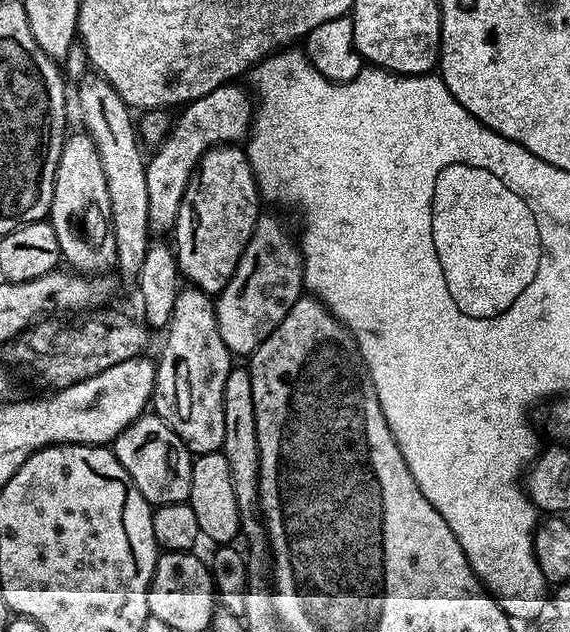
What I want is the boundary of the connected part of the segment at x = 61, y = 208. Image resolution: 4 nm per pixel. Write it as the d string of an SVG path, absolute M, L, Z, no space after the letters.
M77 130L64 142L59 166L55 174L54 194L48 221L54 226L61 259L73 271L81 275L105 275L116 265L113 214L110 209L110 194L106 187L106 176L94 142L88 133Z

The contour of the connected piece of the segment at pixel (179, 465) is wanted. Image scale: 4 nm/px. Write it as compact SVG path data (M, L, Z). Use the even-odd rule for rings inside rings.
M155 414L139 416L135 422L114 441L114 451L118 462L130 474L134 486L146 498L149 504L183 504L190 494L190 474L192 473L193 453L187 446L166 426L166 422Z

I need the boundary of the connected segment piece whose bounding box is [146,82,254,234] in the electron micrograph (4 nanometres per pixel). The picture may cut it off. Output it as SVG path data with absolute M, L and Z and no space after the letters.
M236 82L223 84L218 90L210 90L210 94L183 105L179 109L180 117L177 120L175 117L168 129L168 137L153 151L156 152L153 156L147 157L146 191L150 201L150 233L168 234L173 231L179 204L199 160L207 151L220 145L235 145L247 137L252 126L254 100L240 86Z

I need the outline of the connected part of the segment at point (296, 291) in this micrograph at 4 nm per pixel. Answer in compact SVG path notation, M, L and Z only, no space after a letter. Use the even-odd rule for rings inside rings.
M259 215L233 276L214 300L222 342L237 357L251 357L304 291L304 255L300 253L297 237L288 233L282 217Z

